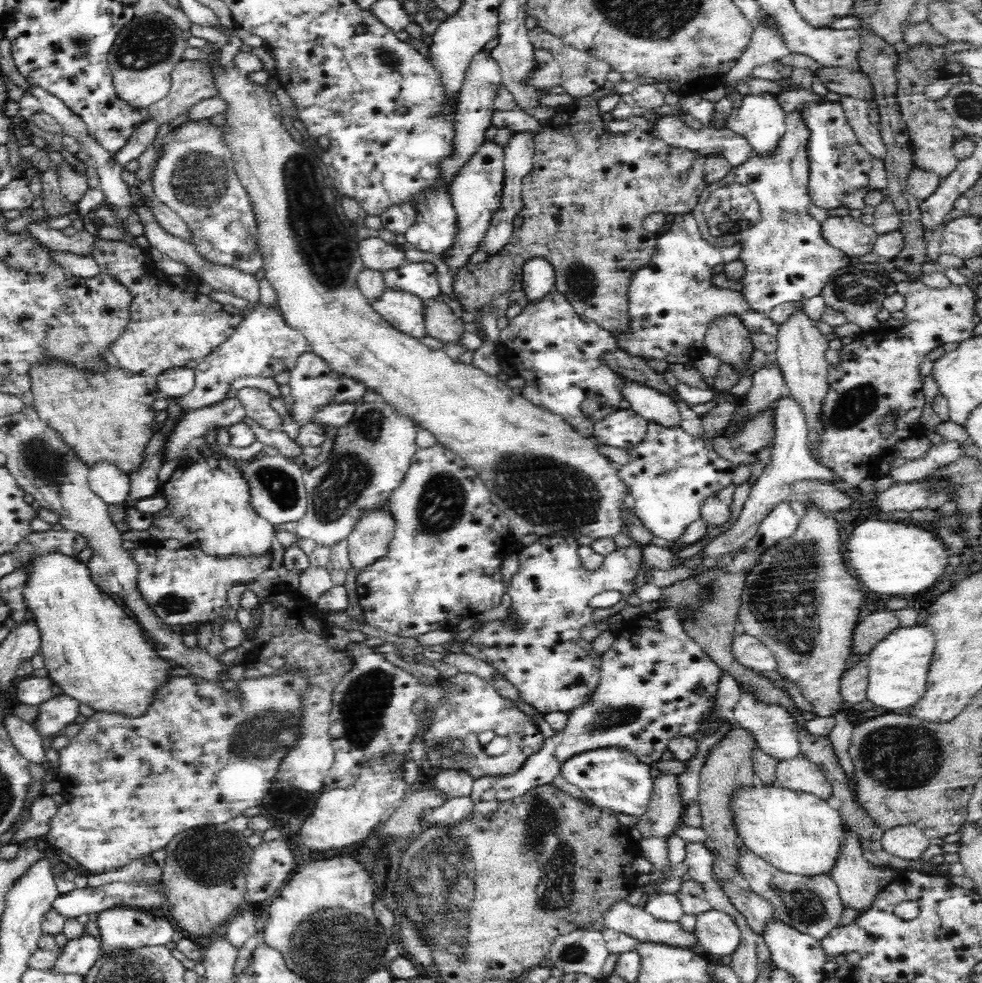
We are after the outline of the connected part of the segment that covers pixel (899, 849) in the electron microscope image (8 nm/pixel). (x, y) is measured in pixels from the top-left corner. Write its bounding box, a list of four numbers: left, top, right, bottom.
[881,824,929,861]

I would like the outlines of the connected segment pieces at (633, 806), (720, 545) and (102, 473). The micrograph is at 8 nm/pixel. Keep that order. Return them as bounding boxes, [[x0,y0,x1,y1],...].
[[560,748,654,817],[702,394,841,560],[89,462,130,506]]

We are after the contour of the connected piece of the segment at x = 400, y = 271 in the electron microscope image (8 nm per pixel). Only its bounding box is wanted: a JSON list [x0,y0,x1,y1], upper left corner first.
[382,261,439,300]

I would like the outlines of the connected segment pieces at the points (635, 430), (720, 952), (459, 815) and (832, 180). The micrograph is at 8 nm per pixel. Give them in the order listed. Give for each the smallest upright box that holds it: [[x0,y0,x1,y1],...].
[[593,408,649,449],[694,908,741,961],[425,795,474,827],[801,100,872,210]]

